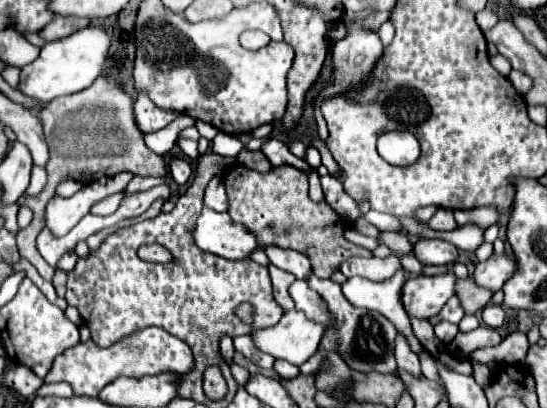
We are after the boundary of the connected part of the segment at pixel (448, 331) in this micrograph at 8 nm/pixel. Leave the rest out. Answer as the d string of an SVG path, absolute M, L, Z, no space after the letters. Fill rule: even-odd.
M441 321L439 325L435 325L435 335L437 335L437 339L441 339L443 343L451 343L457 333L459 333L457 325L453 325L453 323L449 323L449 321Z

